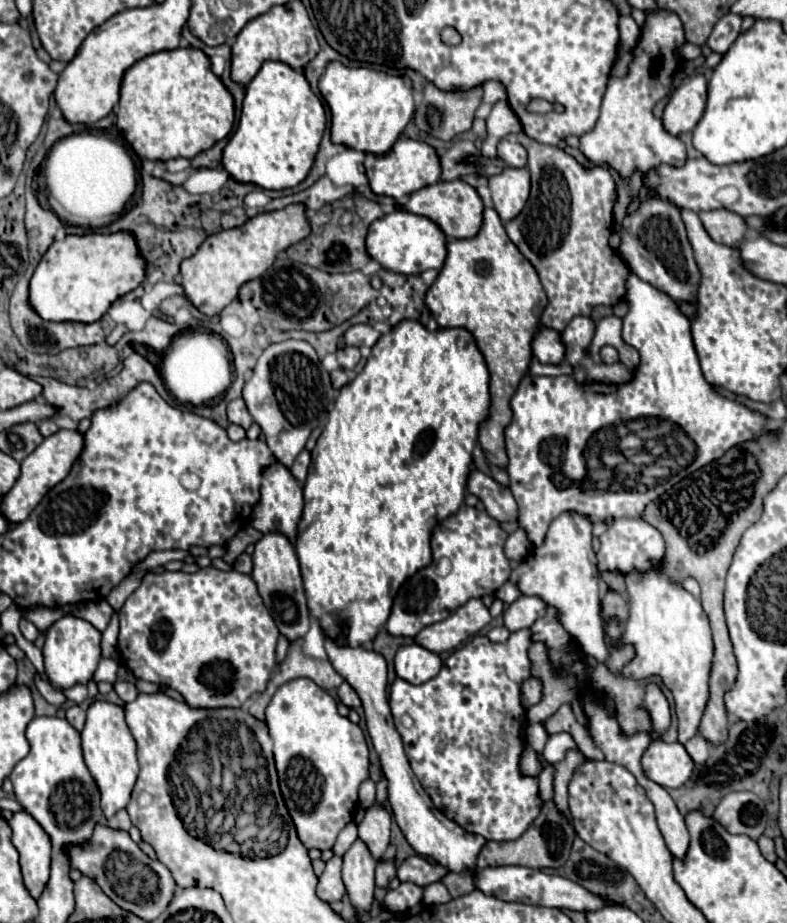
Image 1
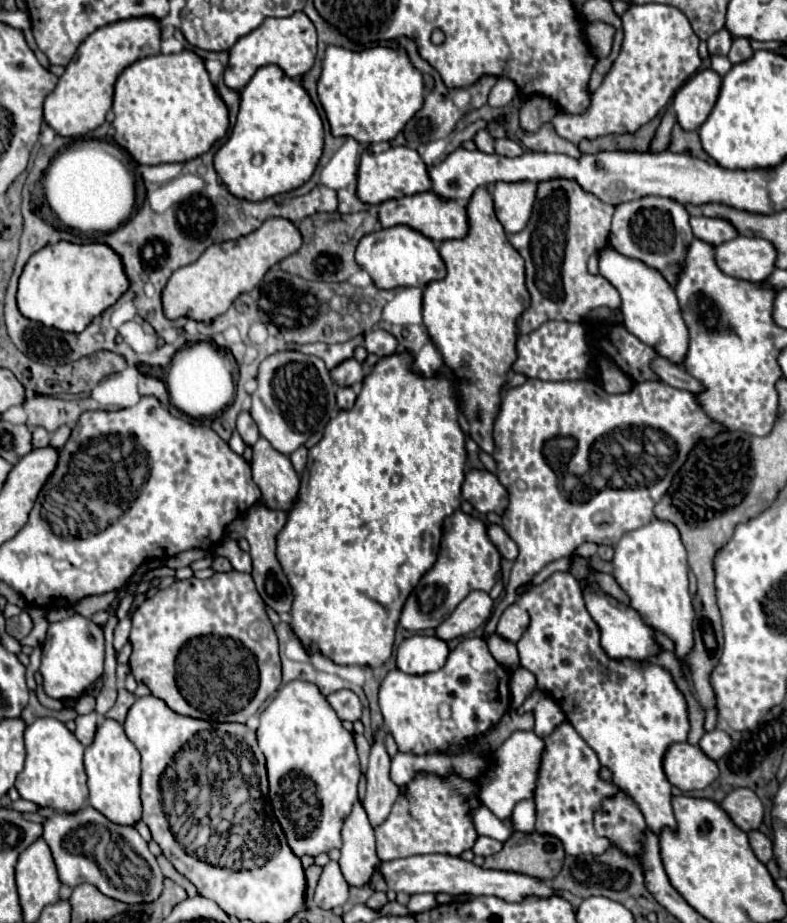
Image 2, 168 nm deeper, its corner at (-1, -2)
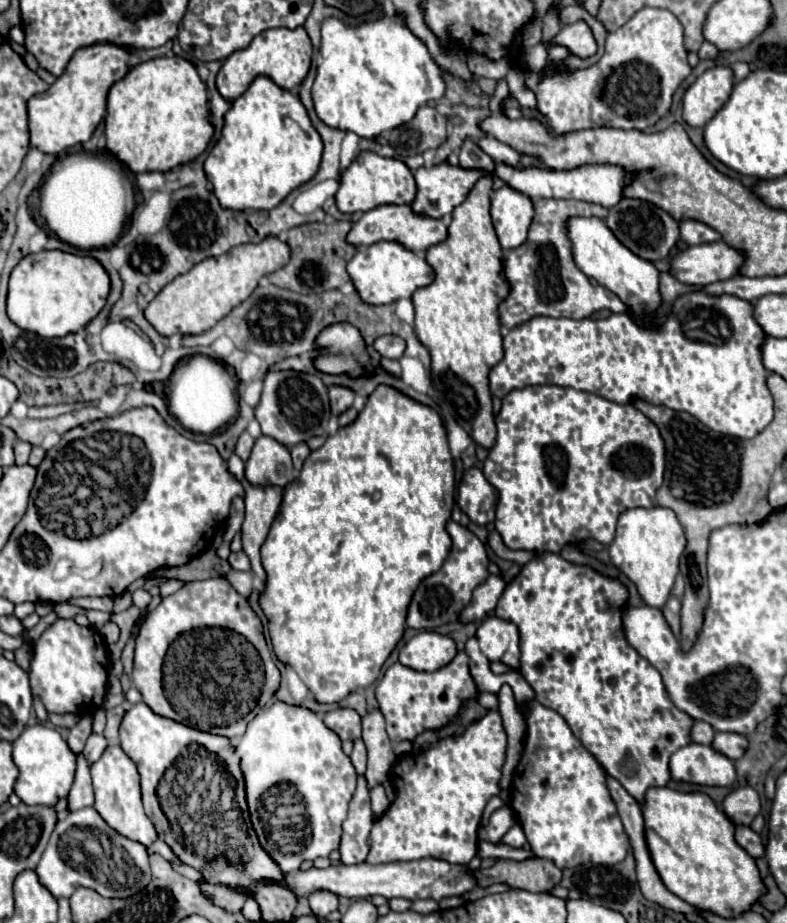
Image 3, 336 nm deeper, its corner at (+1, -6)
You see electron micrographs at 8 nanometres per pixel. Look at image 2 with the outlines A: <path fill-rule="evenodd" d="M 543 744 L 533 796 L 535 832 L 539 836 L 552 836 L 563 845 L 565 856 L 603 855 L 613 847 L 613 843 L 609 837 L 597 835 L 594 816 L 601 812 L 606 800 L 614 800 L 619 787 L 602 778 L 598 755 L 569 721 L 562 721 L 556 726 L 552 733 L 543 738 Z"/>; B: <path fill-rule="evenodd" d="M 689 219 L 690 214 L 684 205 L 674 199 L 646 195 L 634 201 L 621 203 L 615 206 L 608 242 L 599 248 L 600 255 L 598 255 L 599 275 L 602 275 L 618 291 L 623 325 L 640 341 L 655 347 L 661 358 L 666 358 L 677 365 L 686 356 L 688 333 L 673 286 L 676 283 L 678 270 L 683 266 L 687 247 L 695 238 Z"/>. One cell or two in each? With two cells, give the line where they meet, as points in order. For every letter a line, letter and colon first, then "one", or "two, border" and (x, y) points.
A: one
B: two, border (608, 242), (621, 254), (637, 258), (653, 266), (672, 286)

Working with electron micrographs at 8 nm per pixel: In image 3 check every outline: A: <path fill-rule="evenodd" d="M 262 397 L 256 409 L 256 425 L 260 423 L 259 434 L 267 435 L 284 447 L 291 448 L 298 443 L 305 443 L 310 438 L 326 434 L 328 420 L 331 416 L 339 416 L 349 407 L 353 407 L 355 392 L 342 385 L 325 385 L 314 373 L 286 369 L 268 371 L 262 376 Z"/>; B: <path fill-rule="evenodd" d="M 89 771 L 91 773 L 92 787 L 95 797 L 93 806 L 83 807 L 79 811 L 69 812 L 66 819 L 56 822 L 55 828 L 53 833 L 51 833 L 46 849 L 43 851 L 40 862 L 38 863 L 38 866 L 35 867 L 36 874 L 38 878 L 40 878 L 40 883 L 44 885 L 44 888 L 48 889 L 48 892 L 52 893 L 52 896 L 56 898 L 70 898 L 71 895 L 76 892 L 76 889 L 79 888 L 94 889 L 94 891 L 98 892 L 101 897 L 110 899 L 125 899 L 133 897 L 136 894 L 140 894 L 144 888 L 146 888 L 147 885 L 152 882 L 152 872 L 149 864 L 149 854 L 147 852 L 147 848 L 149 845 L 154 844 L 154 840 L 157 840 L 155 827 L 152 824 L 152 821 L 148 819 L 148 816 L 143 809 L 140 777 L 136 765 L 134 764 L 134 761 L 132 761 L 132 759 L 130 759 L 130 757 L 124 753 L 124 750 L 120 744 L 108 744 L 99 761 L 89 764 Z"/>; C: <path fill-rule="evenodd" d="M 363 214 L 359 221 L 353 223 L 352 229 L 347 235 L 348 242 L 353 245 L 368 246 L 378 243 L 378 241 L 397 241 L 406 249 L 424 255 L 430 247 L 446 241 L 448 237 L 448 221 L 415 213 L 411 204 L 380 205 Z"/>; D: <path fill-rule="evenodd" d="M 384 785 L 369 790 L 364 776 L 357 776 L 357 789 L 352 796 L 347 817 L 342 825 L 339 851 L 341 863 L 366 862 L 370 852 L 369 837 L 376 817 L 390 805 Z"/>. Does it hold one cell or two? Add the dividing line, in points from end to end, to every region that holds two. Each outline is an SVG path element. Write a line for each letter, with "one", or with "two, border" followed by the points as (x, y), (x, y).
A: two, border (327, 386), (326, 390), (331, 415)
B: two, border (93, 806), (99, 816), (111, 828), (121, 835), (137, 841), (146, 848)
C: one
D: two, border (369, 790), (369, 802), (373, 821)

